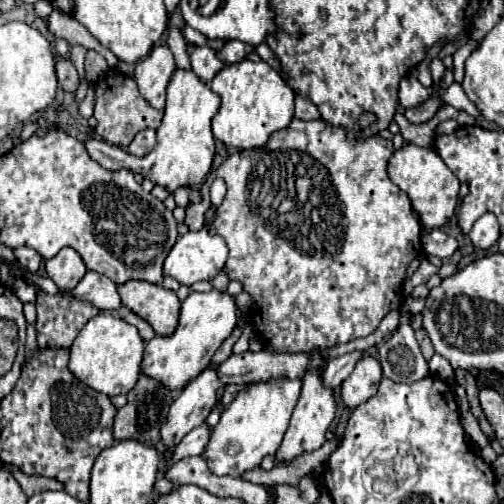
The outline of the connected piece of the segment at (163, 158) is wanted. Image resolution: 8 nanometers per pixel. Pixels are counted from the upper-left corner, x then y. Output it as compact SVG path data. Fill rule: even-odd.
M175 70L169 84L167 84L165 116L163 116L161 126L157 128L157 136L161 136L161 140L157 142L153 152L149 152L147 156L143 156L139 160L129 160L129 154L125 150L121 150L119 146L111 146L103 140L87 138L87 140L83 140L83 144L85 144L91 160L95 160L105 170L117 172L117 170L125 168L125 170L131 170L133 174L141 174L143 178L153 180L159 186L167 186L171 192L177 190L179 186L195 186L195 184L201 184L211 170L211 162L213 162L213 156L215 156L215 140L213 140L213 134L211 134L211 120L217 114L219 106L221 106L221 96L217 96L205 82L201 82L193 70Z

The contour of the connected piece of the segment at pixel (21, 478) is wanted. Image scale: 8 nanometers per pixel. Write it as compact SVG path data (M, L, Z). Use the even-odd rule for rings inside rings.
M5 466L9 472L13 472L13 476L17 478L19 486L23 488L23 492L27 496L33 496L33 494L39 494L39 492L45 492L45 490L63 490L63 484L55 478L45 478L45 476L25 476L23 472L19 472L17 468L11 468L11 466Z

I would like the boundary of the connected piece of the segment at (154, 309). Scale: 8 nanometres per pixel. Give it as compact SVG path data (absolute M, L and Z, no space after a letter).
M129 280L119 286L119 294L123 306L131 312L139 314L143 320L149 316L149 324L159 336L171 336L177 330L181 302L173 290L149 282Z

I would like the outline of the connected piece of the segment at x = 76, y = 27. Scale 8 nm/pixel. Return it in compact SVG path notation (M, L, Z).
M53 10L51 16L49 16L49 30L55 32L55 36L65 38L71 46L73 46L73 44L79 44L79 46L83 46L83 48L87 48L87 50L99 52L99 54L107 60L107 64L109 64L111 68L117 68L117 64L119 64L117 56L115 56L111 50L103 48L103 46L89 34L89 30L87 30L85 26L81 26L75 18L63 16L63 12Z

